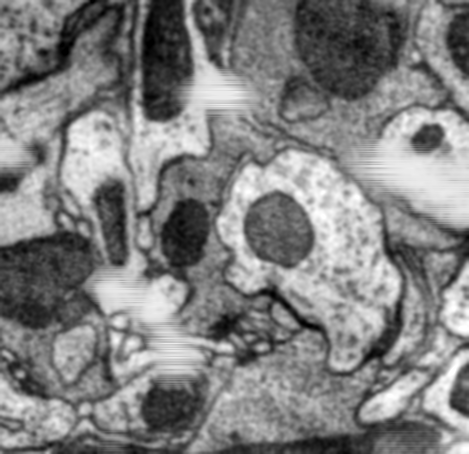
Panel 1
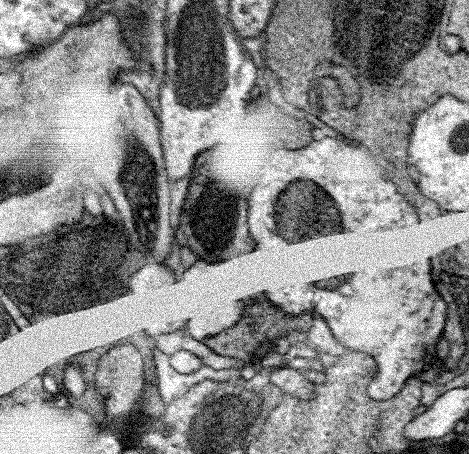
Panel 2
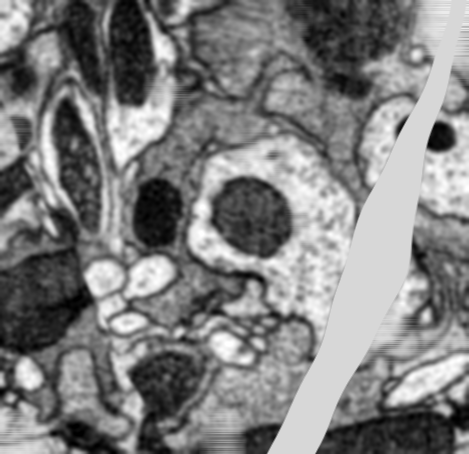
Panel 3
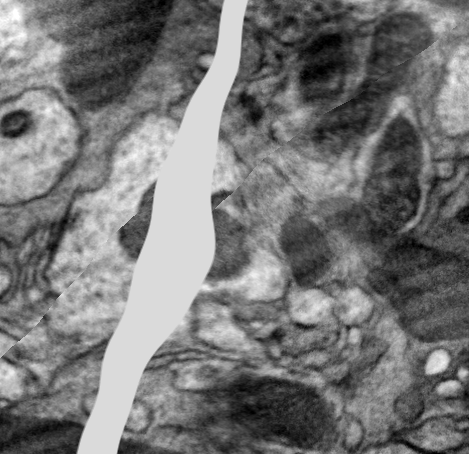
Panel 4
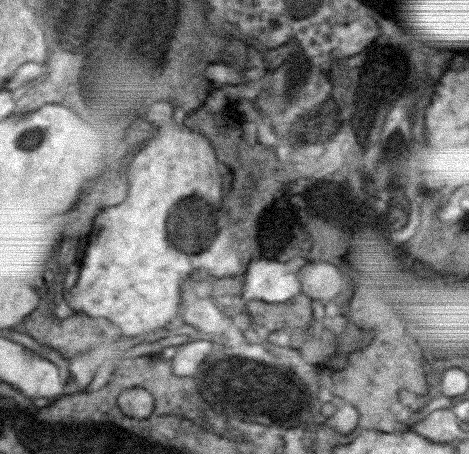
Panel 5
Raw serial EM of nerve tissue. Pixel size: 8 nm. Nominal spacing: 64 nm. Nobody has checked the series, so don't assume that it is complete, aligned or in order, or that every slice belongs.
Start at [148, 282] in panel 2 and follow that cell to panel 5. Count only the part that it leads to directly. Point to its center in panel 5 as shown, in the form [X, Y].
[319, 280]

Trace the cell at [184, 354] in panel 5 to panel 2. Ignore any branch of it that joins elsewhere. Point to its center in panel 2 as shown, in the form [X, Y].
[290, 381]

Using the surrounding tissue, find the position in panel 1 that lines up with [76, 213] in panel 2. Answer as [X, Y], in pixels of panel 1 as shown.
[44, 222]

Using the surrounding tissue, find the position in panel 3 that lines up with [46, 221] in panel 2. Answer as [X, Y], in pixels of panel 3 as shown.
[10, 250]

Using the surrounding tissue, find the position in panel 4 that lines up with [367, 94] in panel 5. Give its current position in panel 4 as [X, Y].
[384, 62]

